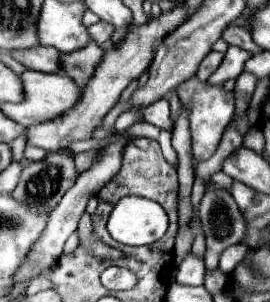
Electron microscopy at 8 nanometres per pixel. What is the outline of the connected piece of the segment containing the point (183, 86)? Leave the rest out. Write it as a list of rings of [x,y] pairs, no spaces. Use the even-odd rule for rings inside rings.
[[[196,77],[180,83],[178,95],[180,95],[180,101],[184,105],[188,105],[188,109],[190,109],[190,133],[192,133],[194,159],[206,161],[218,149],[220,139],[222,139],[222,129],[228,125],[228,121],[234,115],[234,95],[224,93],[222,87],[210,87],[206,83],[200,83]]]

